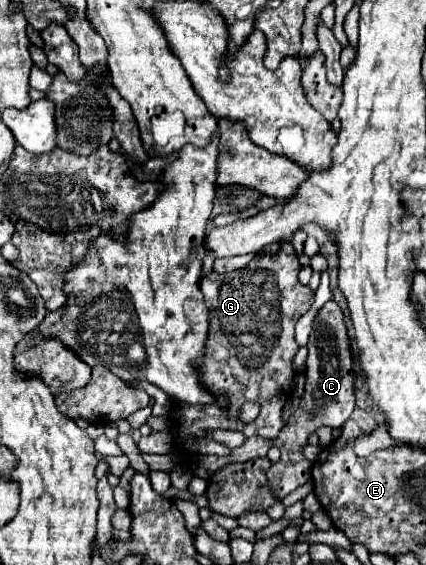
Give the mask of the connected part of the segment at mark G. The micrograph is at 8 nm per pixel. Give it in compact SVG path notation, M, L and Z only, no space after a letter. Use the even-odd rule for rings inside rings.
M281 242L279 252L269 254L257 254L251 264L237 272L217 274L209 272L209 276L201 278L201 292L205 296L205 304L209 308L209 338L205 348L205 360L201 362L201 380L207 384L211 392L221 392L229 398L229 408L221 410L217 406L187 406L181 404L181 422L175 428L175 432L181 438L189 436L203 436L201 430L209 428L221 428L221 430L239 430L245 436L263 436L263 438L275 438L279 430L283 428L281 410L291 396L293 390L293 356L297 354L299 346L293 338L297 320L311 308L313 304L313 290L309 286L303 286L297 280L297 274L301 270L299 256L295 248L289 242ZM245 402L257 402L261 406L261 414L253 422L243 422L239 418L239 410Z

